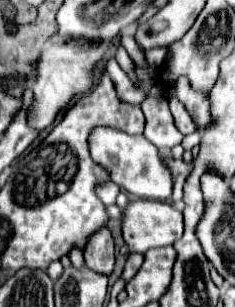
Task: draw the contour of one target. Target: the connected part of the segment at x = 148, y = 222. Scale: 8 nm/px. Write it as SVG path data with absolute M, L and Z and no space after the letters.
M133 199L123 211L121 233L129 251L133 253L145 253L147 249L153 249L153 247L173 245L173 241L177 241L183 235L183 215L167 201L161 203L153 199Z

